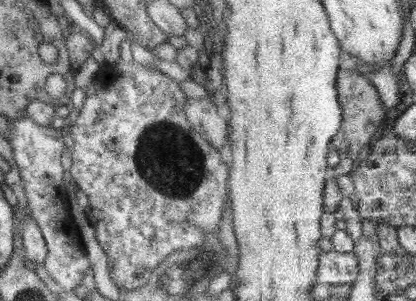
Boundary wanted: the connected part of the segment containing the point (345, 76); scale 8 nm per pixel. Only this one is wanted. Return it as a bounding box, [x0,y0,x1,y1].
[332,65,387,161]

